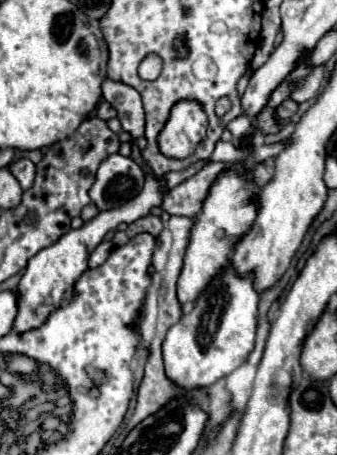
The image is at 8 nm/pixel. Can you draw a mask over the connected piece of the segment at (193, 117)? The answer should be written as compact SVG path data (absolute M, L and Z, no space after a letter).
M181 99L171 107L163 131L159 131L159 151L171 159L191 155L207 131L207 115L195 99Z

